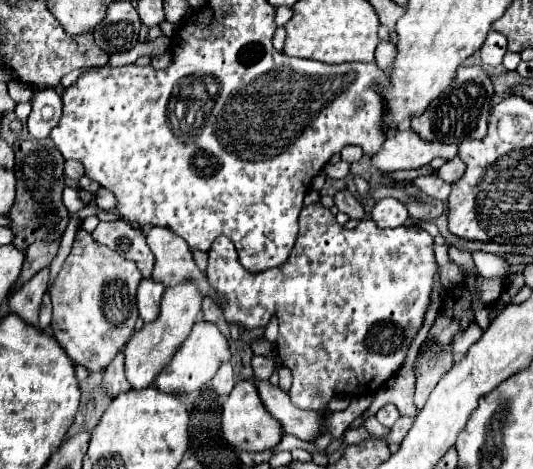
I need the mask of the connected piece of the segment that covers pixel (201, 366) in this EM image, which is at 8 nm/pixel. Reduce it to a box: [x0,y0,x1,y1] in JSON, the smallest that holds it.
[154,321,230,395]

